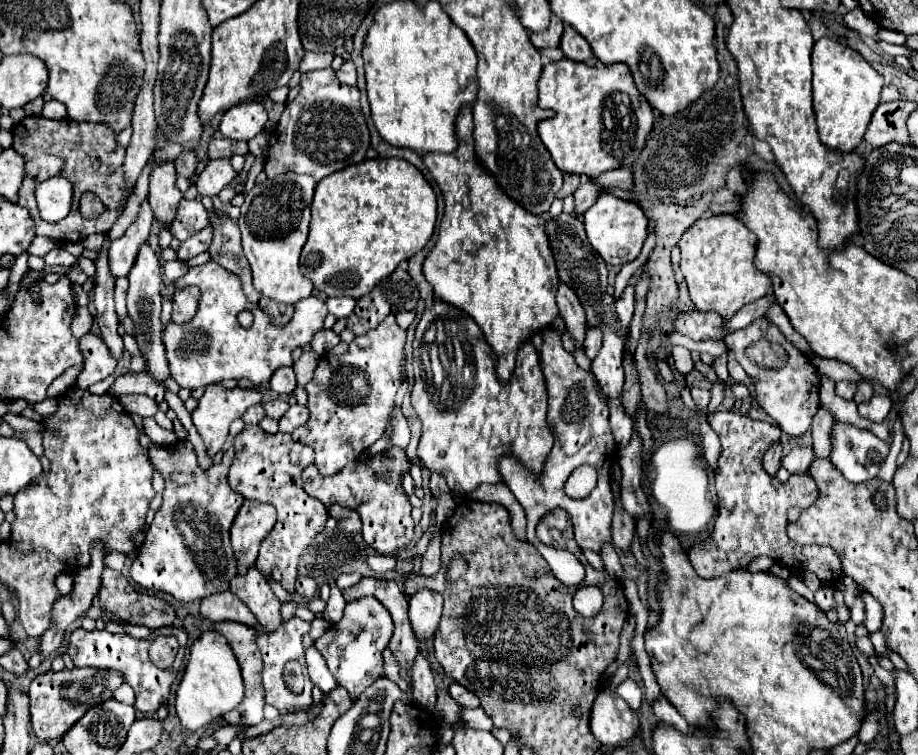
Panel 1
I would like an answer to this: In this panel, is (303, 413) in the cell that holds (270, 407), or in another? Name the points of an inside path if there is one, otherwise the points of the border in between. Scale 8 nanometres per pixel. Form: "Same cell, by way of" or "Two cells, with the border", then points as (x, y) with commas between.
Two cells, with the border (278, 421), (283, 417), (283, 414), (285, 414), (285, 412), (289, 409), (290, 406)

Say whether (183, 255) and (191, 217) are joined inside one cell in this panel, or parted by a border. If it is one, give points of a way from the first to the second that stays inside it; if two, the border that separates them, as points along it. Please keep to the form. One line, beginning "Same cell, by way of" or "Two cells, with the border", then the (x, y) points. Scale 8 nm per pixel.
Two cells, with the border (181, 242), (190, 238), (193, 234), (205, 231), (205, 228), (212, 227)

